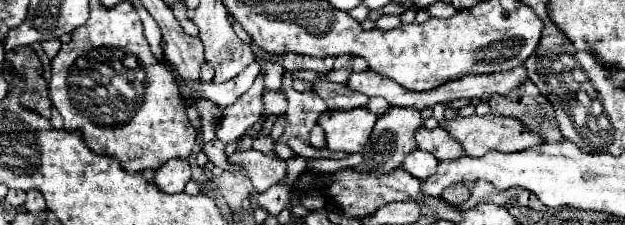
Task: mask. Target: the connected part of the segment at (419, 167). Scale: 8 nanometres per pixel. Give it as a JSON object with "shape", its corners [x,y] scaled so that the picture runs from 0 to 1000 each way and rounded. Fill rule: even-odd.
{"shape":[[[662,667],[662,676],[650,684],[650,702],[643,720],[643,747],[669,800],[691,782],[698,764],[698,738],[701,738],[701,711],[688,676],[678,676],[678,667]]]}

